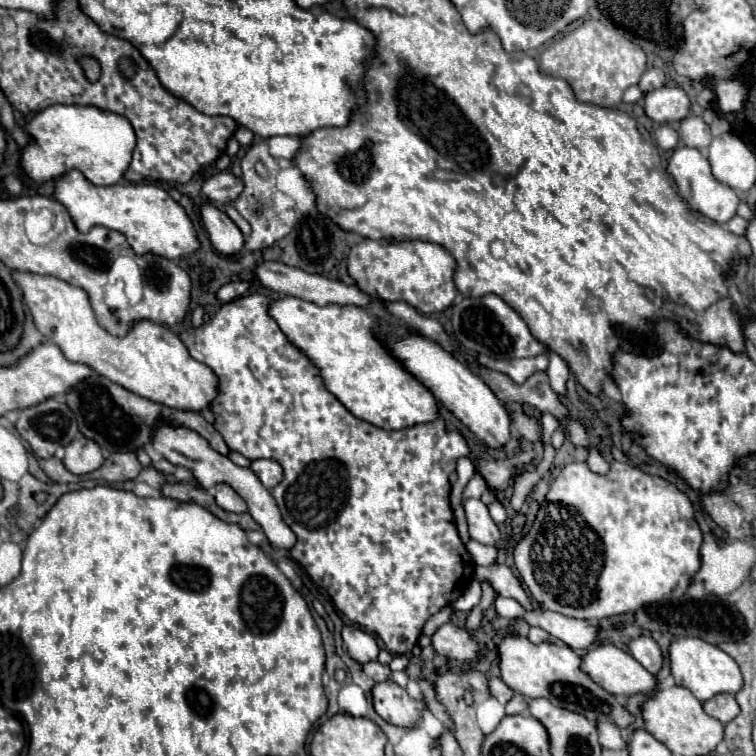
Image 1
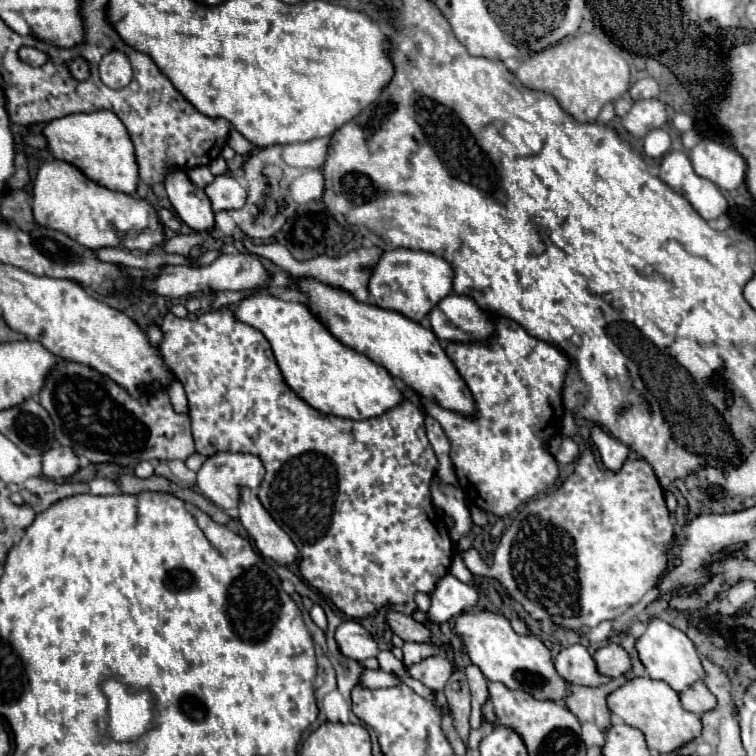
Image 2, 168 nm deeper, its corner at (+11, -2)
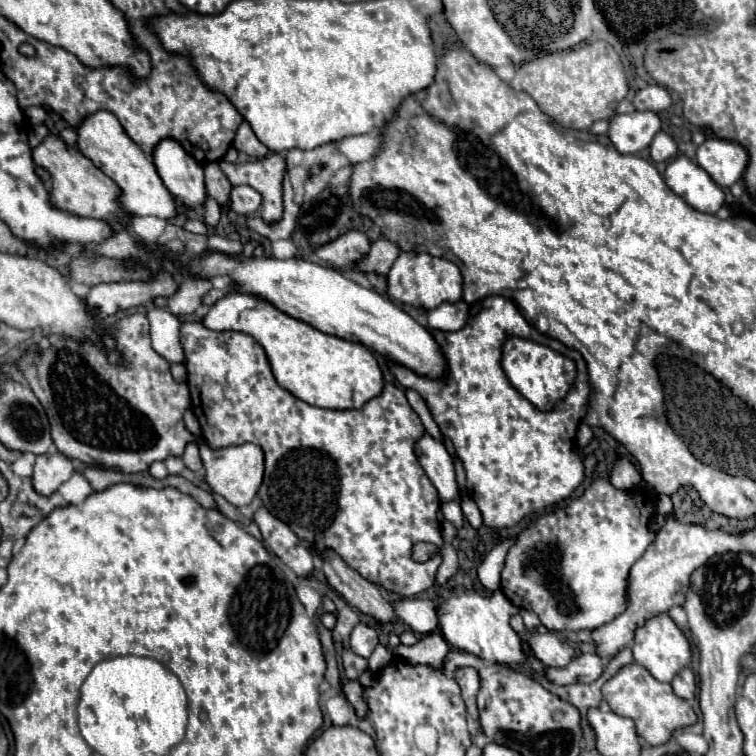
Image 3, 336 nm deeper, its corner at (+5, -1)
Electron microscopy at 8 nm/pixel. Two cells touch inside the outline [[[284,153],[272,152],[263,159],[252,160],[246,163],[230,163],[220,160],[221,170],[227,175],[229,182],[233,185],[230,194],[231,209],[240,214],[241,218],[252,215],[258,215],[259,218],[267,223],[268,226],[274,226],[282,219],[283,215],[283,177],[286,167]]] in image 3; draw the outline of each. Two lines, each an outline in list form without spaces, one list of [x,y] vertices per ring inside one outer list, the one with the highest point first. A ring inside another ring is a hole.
[[[272,152],[263,159],[246,163],[230,163],[220,160],[221,170],[233,186],[248,185],[261,194],[263,204],[258,212],[259,218],[274,226],[283,215],[283,177],[286,167],[284,153]]]
[[[248,185],[233,186],[230,194],[230,205],[227,209],[231,209],[240,214],[241,218],[257,215],[263,204],[261,194]]]

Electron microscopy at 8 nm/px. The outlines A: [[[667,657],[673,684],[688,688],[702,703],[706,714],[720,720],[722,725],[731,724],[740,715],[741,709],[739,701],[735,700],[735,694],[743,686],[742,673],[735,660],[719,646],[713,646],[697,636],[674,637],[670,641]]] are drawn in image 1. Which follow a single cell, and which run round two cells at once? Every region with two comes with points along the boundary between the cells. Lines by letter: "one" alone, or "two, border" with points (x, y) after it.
A: two, border (734, 695), (729, 692), (720, 692), (702, 703)

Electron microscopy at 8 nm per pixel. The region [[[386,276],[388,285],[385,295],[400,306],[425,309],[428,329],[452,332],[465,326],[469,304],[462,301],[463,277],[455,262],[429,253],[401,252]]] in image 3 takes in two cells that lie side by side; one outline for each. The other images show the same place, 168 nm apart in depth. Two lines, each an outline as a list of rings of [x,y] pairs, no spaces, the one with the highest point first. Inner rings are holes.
[[[401,252],[386,276],[388,285],[385,295],[400,306],[422,308],[428,313],[442,303],[457,303],[462,300],[463,277],[459,267],[455,262],[438,255]]]
[[[466,301],[457,303],[442,303],[439,307],[427,313],[428,329],[452,332],[459,331],[465,326],[468,317],[469,304]]]

